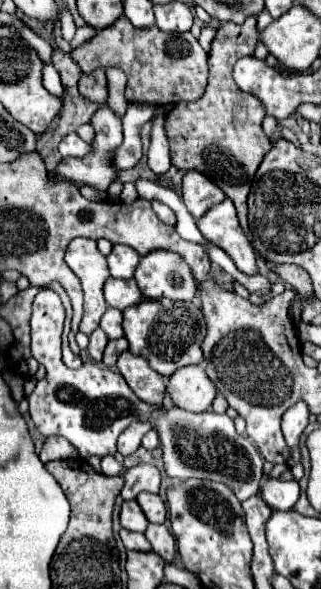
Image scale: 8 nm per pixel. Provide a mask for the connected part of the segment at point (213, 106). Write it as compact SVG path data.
M248 16L244 24L222 24L212 42L208 56L208 86L202 98L194 102L180 102L168 112L166 132L170 138L172 164L184 170L202 170L214 184L218 184L226 196L234 202L242 230L248 234L248 208L246 198L250 182L260 166L264 154L272 148L272 142L262 130L266 108L262 102L244 90L240 90L232 78L232 66L238 58L252 56L258 44L256 18Z

